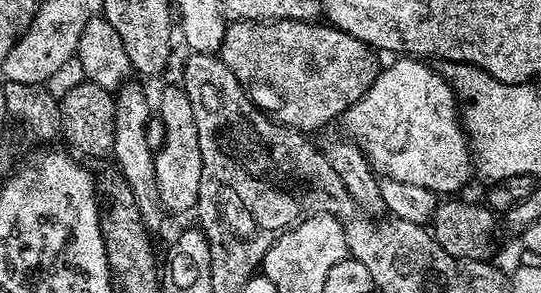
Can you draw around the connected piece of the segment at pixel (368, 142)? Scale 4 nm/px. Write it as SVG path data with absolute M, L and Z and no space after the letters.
M401 56L393 65L385 64L374 83L342 114L342 122L348 128L347 136L355 139L372 168L386 177L402 183L426 187L437 195L456 195L474 173L474 158L468 134L464 132L462 113L458 108L456 93L443 72L431 69L423 60Z

